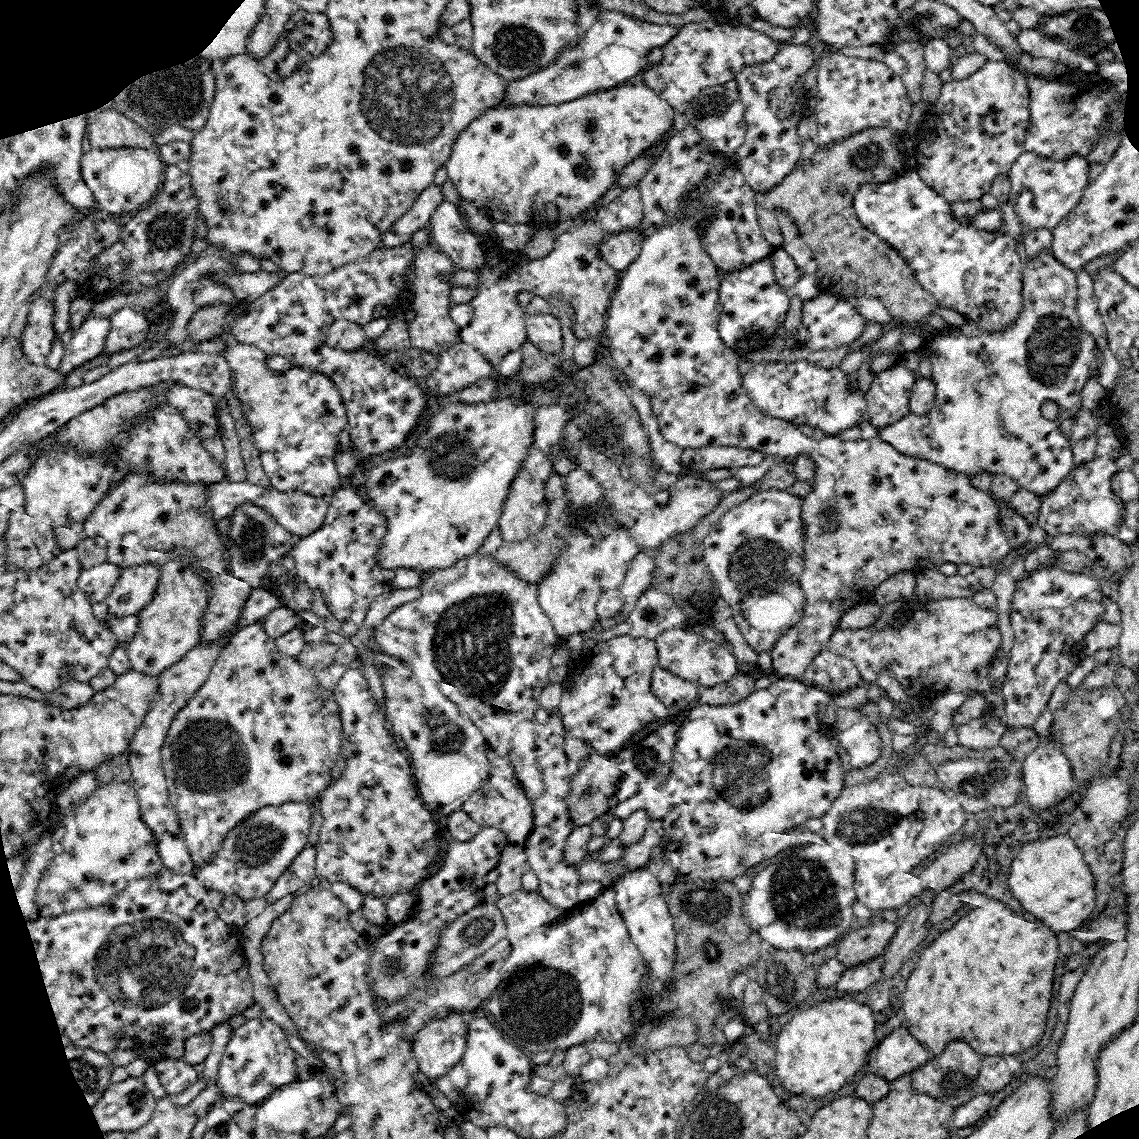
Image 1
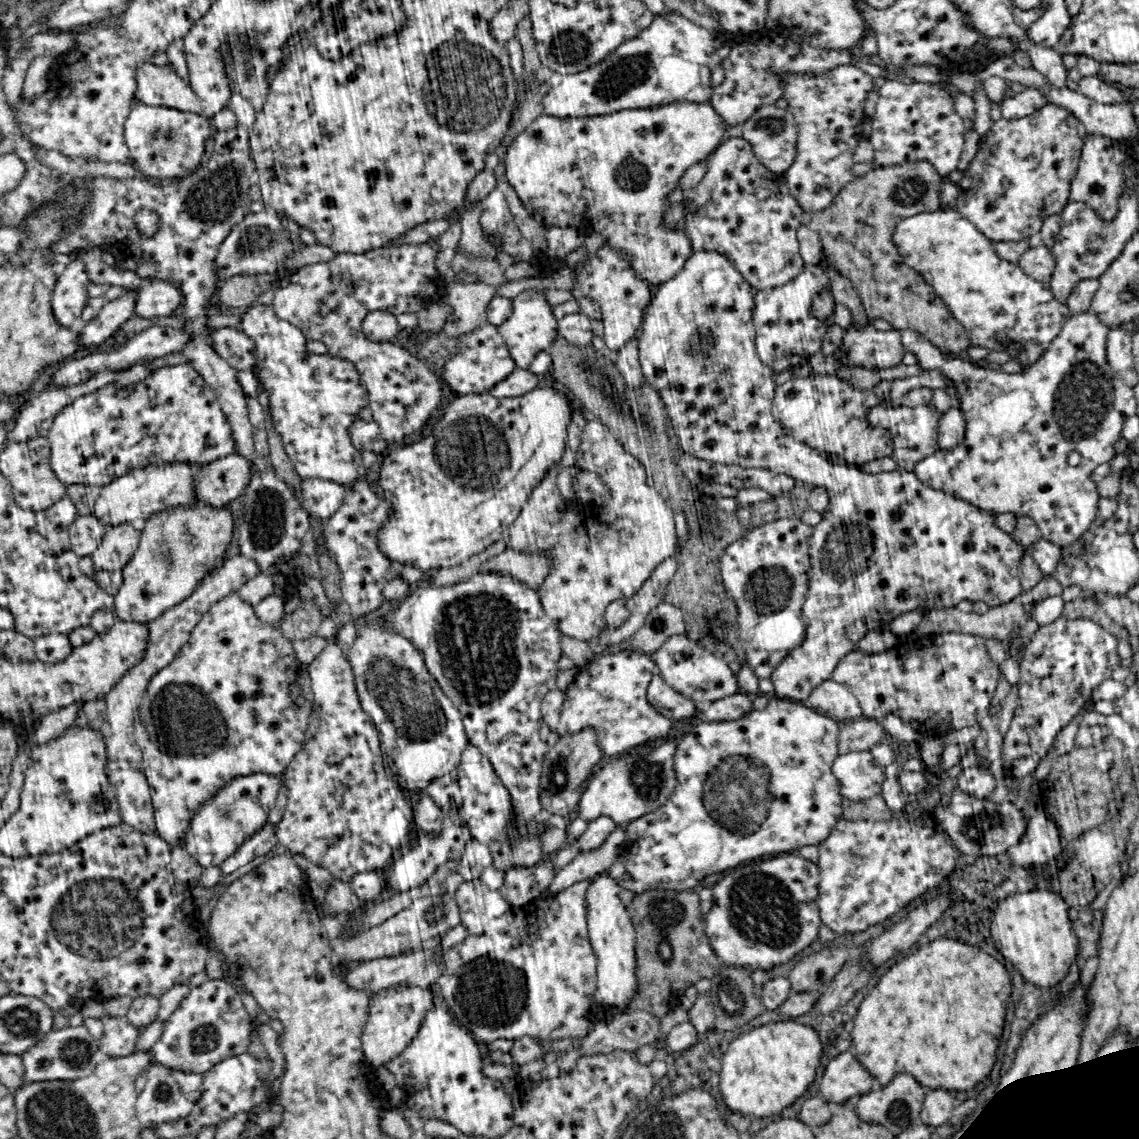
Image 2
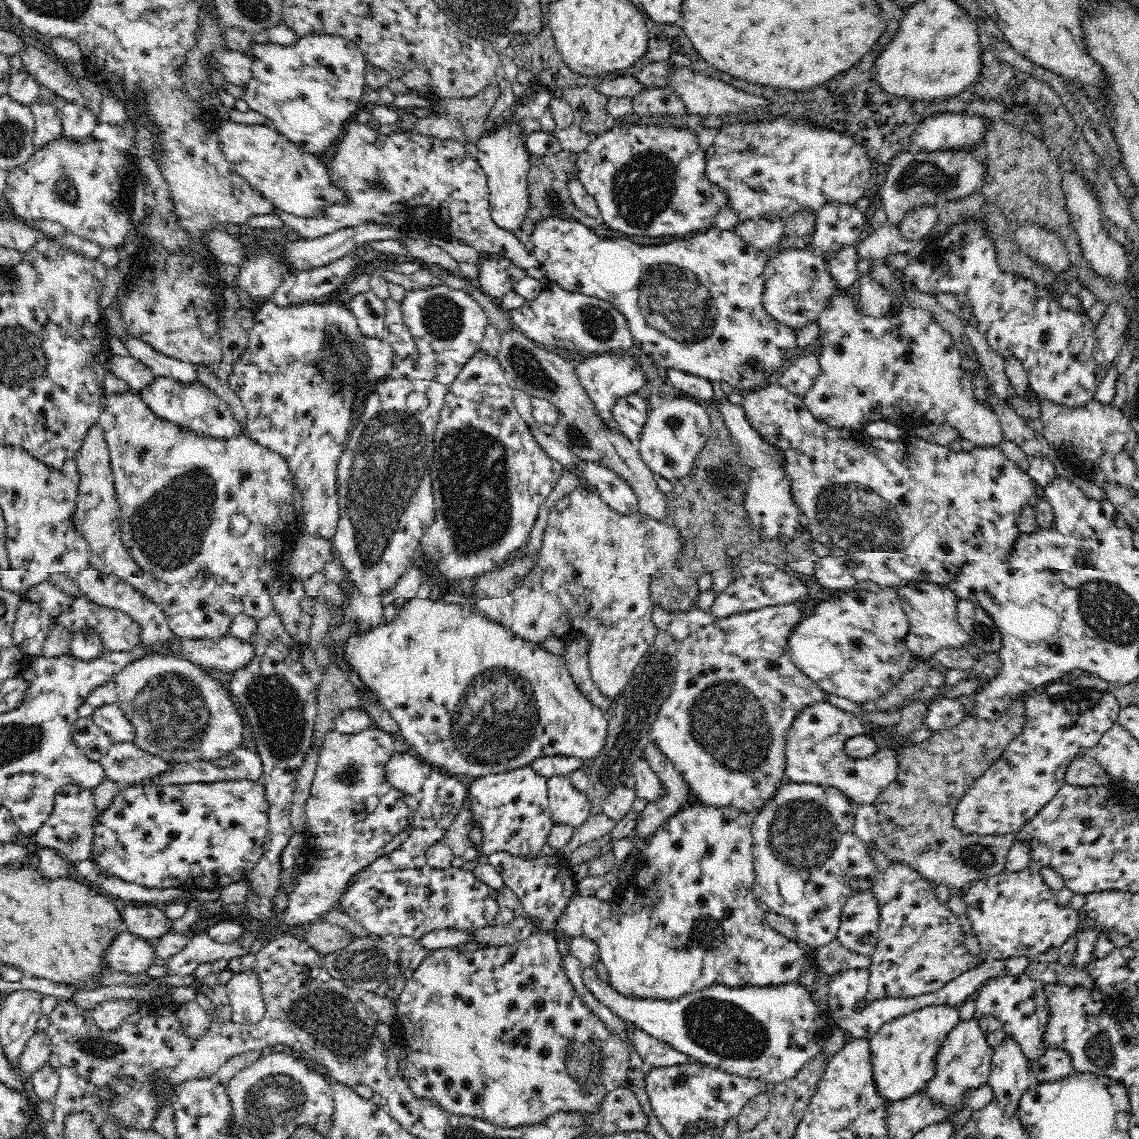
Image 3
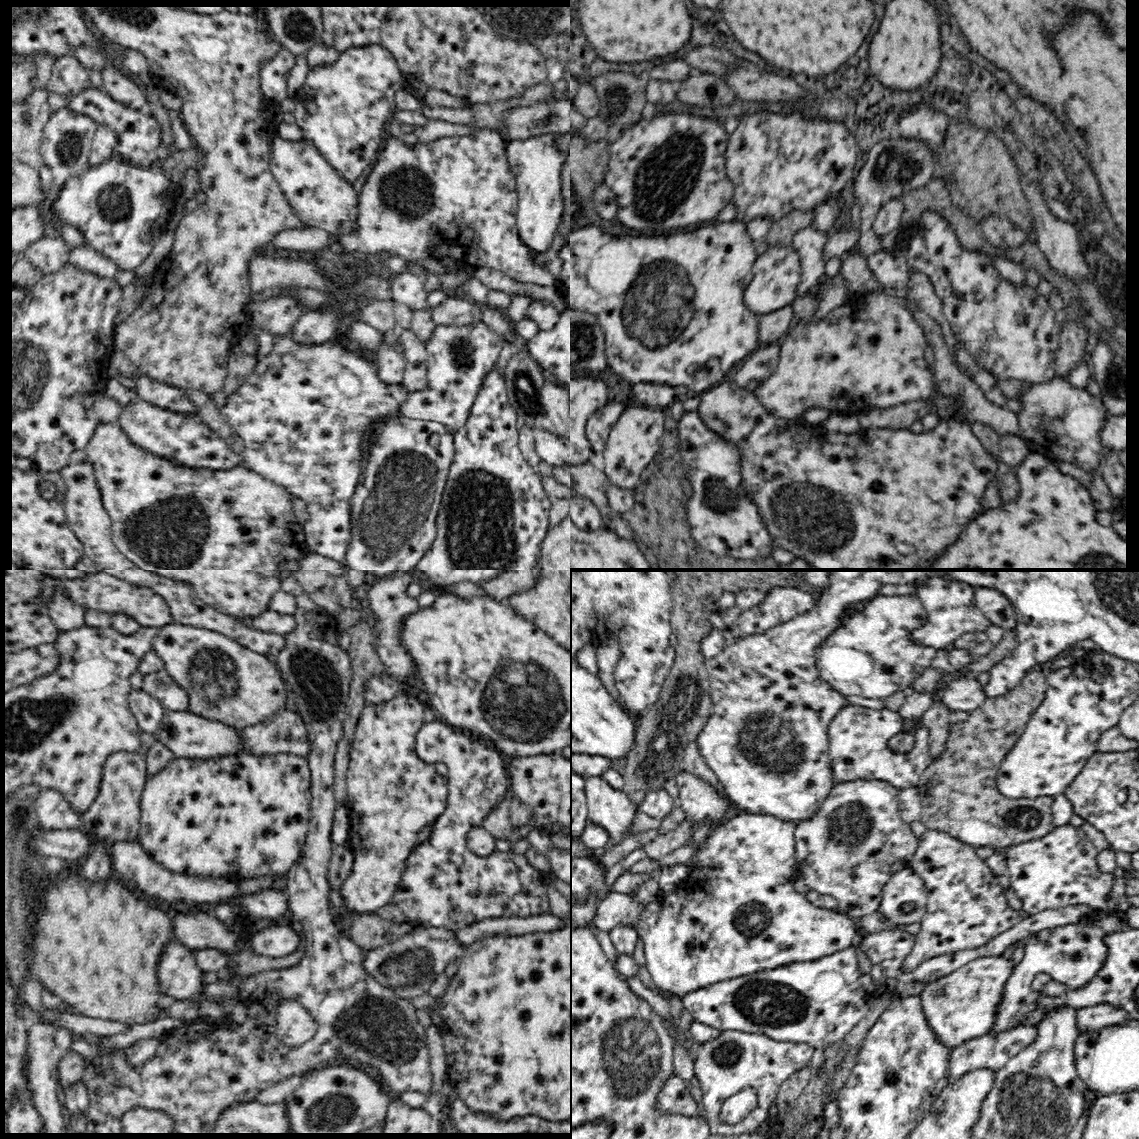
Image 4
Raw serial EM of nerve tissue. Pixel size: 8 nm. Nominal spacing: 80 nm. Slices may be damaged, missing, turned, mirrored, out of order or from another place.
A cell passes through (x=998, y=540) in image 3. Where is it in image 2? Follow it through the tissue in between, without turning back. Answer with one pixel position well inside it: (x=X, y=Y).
(x=888, y=544)

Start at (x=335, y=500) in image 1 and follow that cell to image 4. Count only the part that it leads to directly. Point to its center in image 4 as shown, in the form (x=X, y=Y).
(x=389, y=602)

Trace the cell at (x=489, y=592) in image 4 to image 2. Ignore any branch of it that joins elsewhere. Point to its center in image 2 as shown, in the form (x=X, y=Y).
(x=530, y=569)

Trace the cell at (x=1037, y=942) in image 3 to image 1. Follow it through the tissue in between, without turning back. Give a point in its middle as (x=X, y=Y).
(x=854, y=94)

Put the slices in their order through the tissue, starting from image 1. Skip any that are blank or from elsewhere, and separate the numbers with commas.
1, 2, 4, 3

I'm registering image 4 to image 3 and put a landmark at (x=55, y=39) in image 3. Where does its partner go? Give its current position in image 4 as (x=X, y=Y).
(x=127, y=48)

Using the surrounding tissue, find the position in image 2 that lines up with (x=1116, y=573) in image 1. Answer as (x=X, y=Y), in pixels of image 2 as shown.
(x=1126, y=627)

